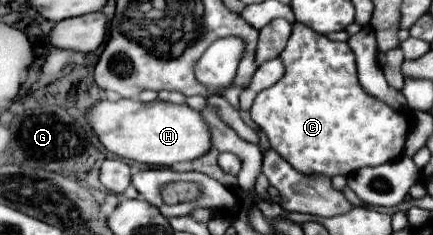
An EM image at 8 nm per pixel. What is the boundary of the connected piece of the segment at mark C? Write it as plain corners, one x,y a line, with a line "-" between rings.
296,22
294,28
292,28
292,36
290,36
290,40
288,40
284,52
280,54
280,60
282,60
282,64
284,64
284,68
286,68
284,76
280,78
280,82
276,82
274,86
270,86
268,90
264,90
264,92
260,92
260,94
256,96
256,100
254,100
252,108
250,108
250,116
252,116
252,120
266,132
266,136
268,136
268,140
270,140
270,146
272,146
282,158
286,158
296,170
300,170
302,174
326,174
326,176
330,176
330,178
336,176
336,174
344,174
344,176
346,176
346,174
352,174
354,170
360,170
360,168
364,168
364,166
384,164
384,162
388,162
388,160
392,160
392,158
398,158
398,156
402,154
406,136
408,136
408,132
410,132
410,116
404,114
404,112
390,110
390,106
384,106
384,102
376,102
376,98
370,98
370,94
364,94
364,88
362,88
360,82
358,82
354,54
352,54
350,46
348,46
346,42
332,42
332,40
328,40
326,36
314,32
312,28
308,28
308,26

